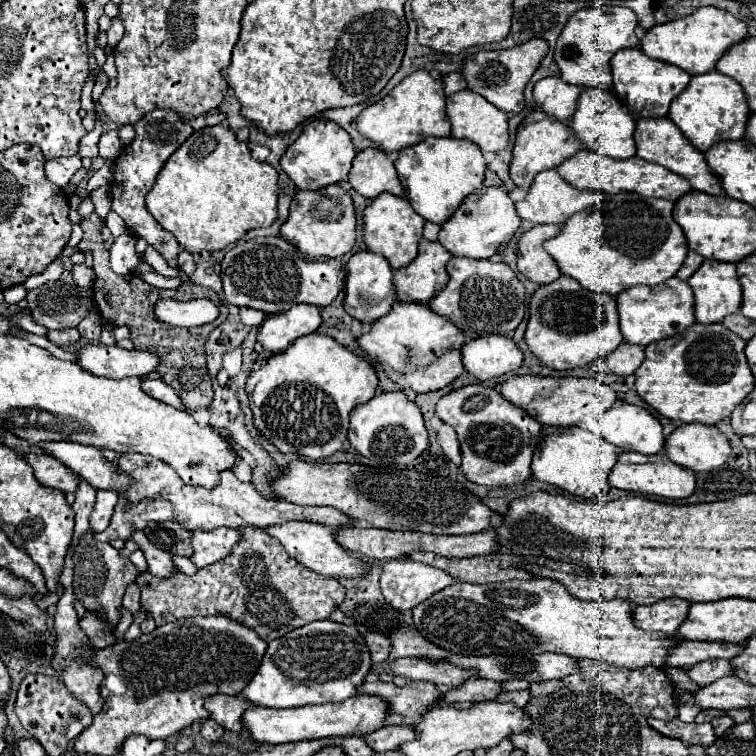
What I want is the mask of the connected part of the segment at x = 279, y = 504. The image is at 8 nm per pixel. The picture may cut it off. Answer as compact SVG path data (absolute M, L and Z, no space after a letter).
M122 453L118 457L118 465L124 473L130 473L132 479L138 485L132 485L126 495L122 497L124 501L140 501L144 497L148 499L156 499L158 495L162 499L168 499L174 505L174 513L176 513L176 521L192 531L192 529L216 529L216 527L246 527L246 525L254 525L254 527L268 527L268 525L282 525L286 521L312 521L312 523L320 523L320 525L328 525L328 527L344 527L350 525L352 521L332 509L332 507L308 507L308 505L292 505L284 499L264 499L252 483L242 483L230 469L226 469L224 473L220 473L220 483L214 489L204 489L204 487L194 487L194 485L184 485L184 481L180 481L180 477L174 473L172 467L162 465L160 459L152 459L148 455L140 455L140 453Z

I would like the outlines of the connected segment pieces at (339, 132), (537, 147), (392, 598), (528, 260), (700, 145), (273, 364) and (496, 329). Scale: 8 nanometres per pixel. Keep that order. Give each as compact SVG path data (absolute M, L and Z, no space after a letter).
M314 119L304 127L302 135L286 149L286 153L280 159L280 167L288 173L288 177L296 183L298 189L314 191L344 181L350 173L354 155L356 151L352 139L340 125L328 119Z
M534 113L534 121L526 123L516 133L514 157L512 157L512 163L510 163L510 177L518 187L528 189L532 185L536 173L540 173L544 169L558 167L564 159L572 157L580 149L582 149L582 143L570 133L570 129L564 123L550 117L548 113Z
M404 559L386 561L380 575L380 589L384 599L388 605L400 611L414 609L432 593L452 583L454 579L448 573L424 563Z
M534 225L532 229L520 235L516 243L516 267L526 279L544 285L556 281L562 275L556 261L542 247L546 239L552 239L558 233L558 225Z
M710 71L704 75L694 75L688 83L688 89L672 101L672 109L668 117L678 125L684 137L700 151L706 151L710 145L718 141L736 141L744 137L746 119L750 115L750 107L742 93L742 87L732 81L728 75L720 75L718 71Z
M320 333L296 339L284 353L272 355L258 371L250 373L246 381L256 429L282 453L304 455L312 461L342 449L350 411L370 401L376 387L378 377L362 357Z
M452 257L448 261L448 275L448 285L428 303L434 313L448 317L470 339L490 333L506 337L514 335L514 329L524 319L526 301L522 283L506 263Z

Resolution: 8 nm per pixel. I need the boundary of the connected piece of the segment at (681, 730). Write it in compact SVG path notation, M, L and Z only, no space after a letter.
M648 717L648 725L654 727L658 733L668 735L668 737L676 737L684 743L692 743L692 745L712 745L714 743L714 731L710 723L684 723L678 717L670 719L670 721L660 721L654 717Z

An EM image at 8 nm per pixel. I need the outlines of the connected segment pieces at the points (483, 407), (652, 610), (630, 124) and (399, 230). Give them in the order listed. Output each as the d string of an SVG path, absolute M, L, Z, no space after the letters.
M468 385L446 393L436 405L436 415L454 427L462 451L460 469L472 483L500 487L522 483L532 477L530 461L536 445L540 443L542 425L524 413L524 409L506 401L496 389Z
M664 599L652 605L640 605L634 609L634 625L642 631L658 631L674 635L678 625L686 619L690 603L682 599Z
M588 87L578 97L578 109L572 117L574 135L592 151L598 151L612 159L630 159L636 153L634 147L634 119L628 109L620 103L620 99L612 91Z
M392 193L378 195L366 209L364 209L364 243L368 251L382 255L392 269L400 269L408 265L416 253L418 243L422 239L424 219L408 205L404 197L396 197Z

